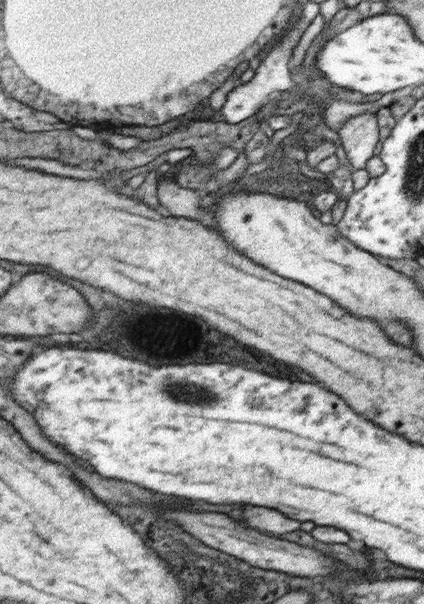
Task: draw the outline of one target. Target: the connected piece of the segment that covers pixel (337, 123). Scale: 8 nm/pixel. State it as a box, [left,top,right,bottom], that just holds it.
[320,92,393,137]

